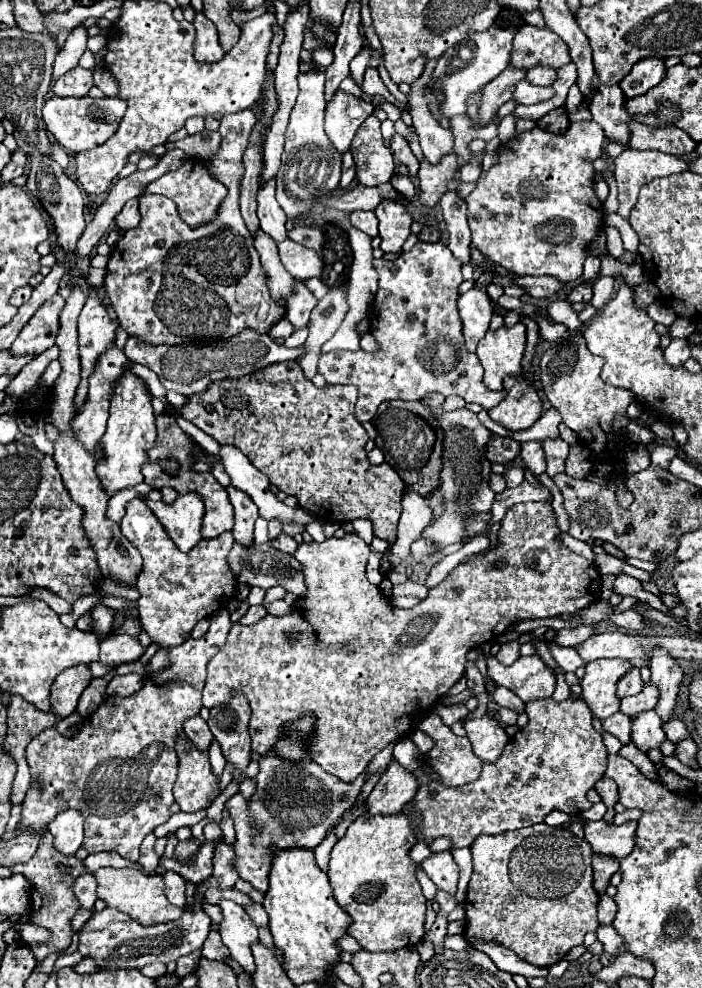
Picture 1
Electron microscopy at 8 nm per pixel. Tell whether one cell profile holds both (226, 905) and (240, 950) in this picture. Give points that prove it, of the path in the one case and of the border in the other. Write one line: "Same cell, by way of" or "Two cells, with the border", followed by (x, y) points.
Same cell, by way of (235, 928), (237, 948)

